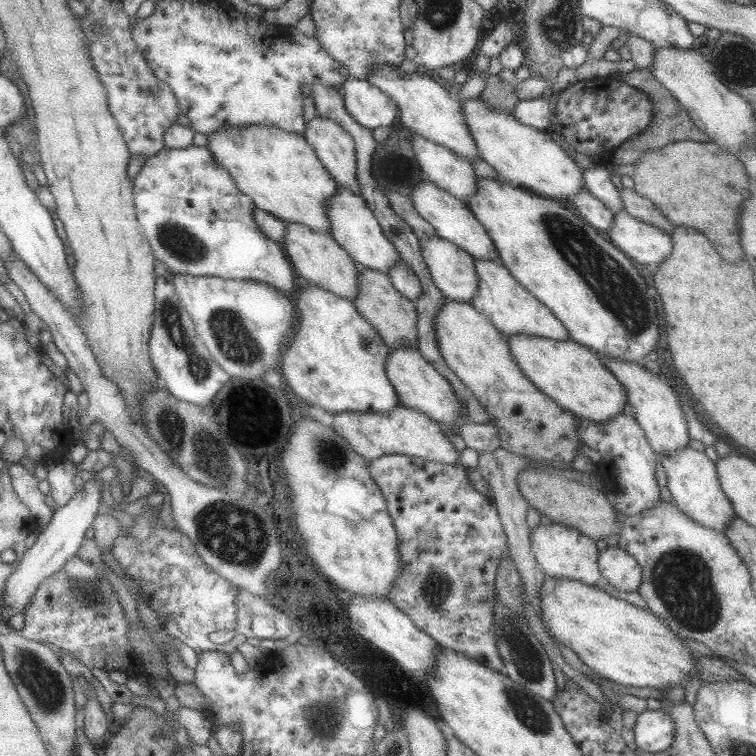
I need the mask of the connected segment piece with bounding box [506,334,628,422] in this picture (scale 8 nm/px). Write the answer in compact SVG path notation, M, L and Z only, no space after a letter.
M507 336L510 353L526 377L565 411L577 417L606 422L624 412L628 396L622 383L591 348L573 339L552 340L540 336Z

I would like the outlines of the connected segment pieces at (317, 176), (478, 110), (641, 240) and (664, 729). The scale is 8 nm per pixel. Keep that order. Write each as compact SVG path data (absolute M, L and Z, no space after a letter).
M228 124L228 128L223 128L220 133L214 134L209 140L208 147L215 153L221 168L227 169L236 178L242 192L248 193L248 196L256 201L258 207L268 210L287 223L307 224L316 232L332 234L332 219L328 215L328 208L332 200L340 194L341 185L328 171L317 149L306 136L287 132L279 127L265 125L236 127Z
M482 98L460 102L467 116L467 126L478 146L480 158L494 167L498 177L508 176L508 179L524 184L540 196L562 202L569 202L576 196L576 192L585 189L583 168L554 142L550 132L520 124L512 113L490 109Z
M616 212L610 228L611 244L614 244L632 260L646 264L659 265L673 252L673 243L669 233L642 220L636 220L628 212Z
M648 709L637 718L633 733L639 750L644 753L659 753L672 746L675 740L675 724L665 709Z

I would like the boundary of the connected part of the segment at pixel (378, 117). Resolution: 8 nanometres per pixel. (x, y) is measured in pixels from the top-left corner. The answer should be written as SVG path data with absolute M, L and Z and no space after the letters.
M352 77L342 88L350 113L371 130L394 126L403 114L398 102L370 79Z

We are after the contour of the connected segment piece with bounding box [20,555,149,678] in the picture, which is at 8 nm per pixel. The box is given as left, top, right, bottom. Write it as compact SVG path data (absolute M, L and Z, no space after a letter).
M79 555L72 557L60 572L44 581L25 615L26 626L20 634L32 642L69 651L90 670L121 671L130 678L139 675L149 678L144 658L132 646L132 622L112 580L98 566Z

